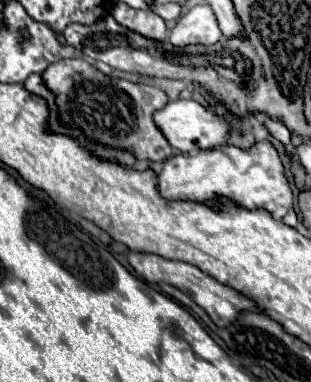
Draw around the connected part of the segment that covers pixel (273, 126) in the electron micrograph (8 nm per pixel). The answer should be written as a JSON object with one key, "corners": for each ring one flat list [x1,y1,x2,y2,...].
{"corners":[[266,120,264,122,264,126,268,128,268,132,274,136,274,138,278,138,284,146,288,146,290,144,290,132,288,132,288,128,286,126,282,126,278,120]]}

